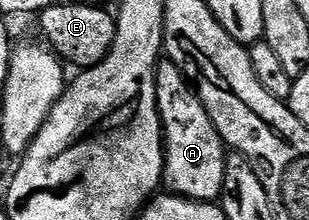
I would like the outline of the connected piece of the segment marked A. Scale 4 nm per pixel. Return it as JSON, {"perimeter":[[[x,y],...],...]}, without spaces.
{"perimeter":[[[170,61],[160,62],[155,68],[155,92],[165,148],[163,183],[166,190],[173,195],[182,195],[184,199],[195,199],[198,203],[218,200],[223,193],[225,162],[221,161],[221,155],[219,159],[221,140],[205,105],[187,76]]]}

